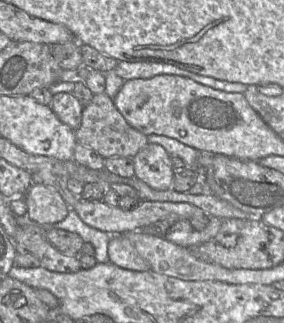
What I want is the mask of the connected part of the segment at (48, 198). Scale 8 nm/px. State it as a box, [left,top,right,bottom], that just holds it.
[26,184,68,225]

